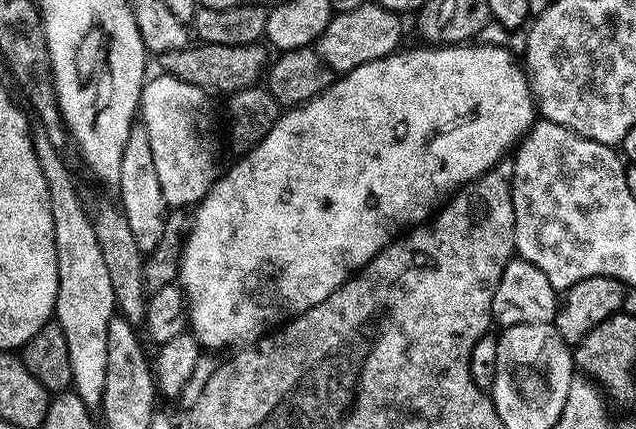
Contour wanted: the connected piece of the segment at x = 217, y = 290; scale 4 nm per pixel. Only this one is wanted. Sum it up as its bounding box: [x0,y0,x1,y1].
[178,45,537,353]

